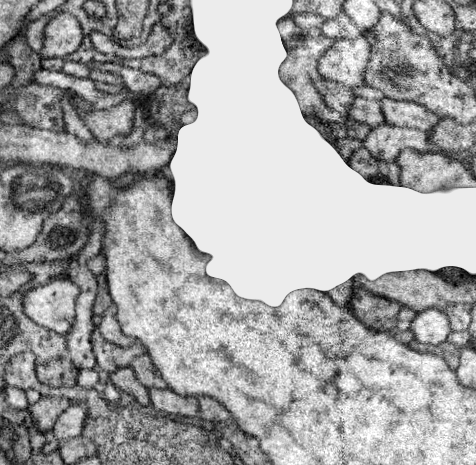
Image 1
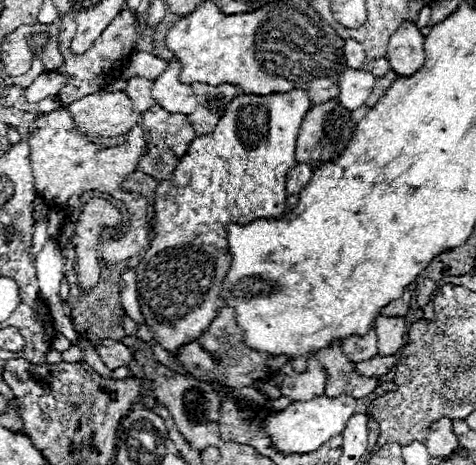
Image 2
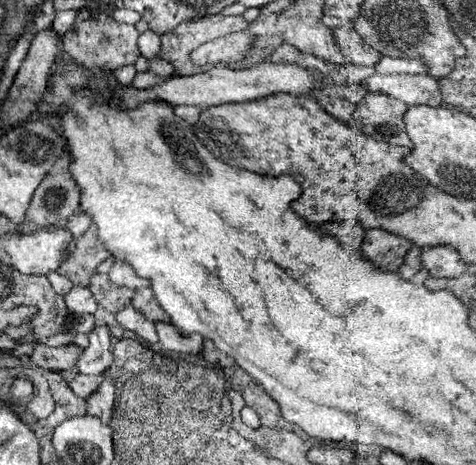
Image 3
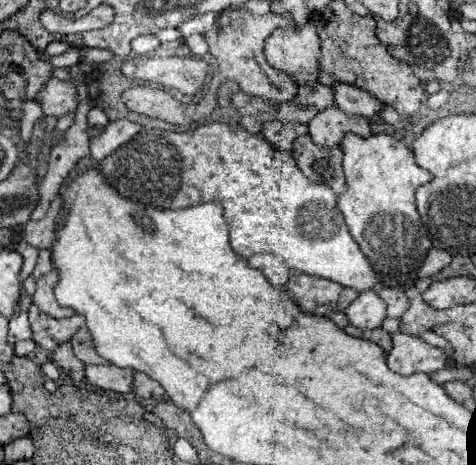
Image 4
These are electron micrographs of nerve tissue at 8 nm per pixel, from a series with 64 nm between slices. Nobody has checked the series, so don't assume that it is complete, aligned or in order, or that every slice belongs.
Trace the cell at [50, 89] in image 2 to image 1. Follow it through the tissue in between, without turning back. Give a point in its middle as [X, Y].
[361, 8]

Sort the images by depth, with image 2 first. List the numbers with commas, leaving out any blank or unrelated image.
2, 4, 1, 3

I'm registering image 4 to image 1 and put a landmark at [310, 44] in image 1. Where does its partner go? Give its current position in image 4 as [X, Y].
[256, 23]

